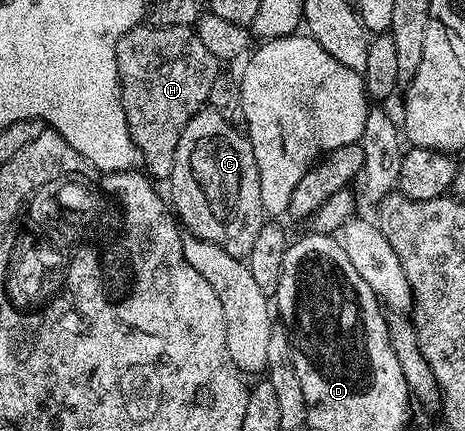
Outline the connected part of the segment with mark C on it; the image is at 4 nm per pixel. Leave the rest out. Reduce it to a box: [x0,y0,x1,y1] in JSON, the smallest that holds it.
[168,110,264,259]

